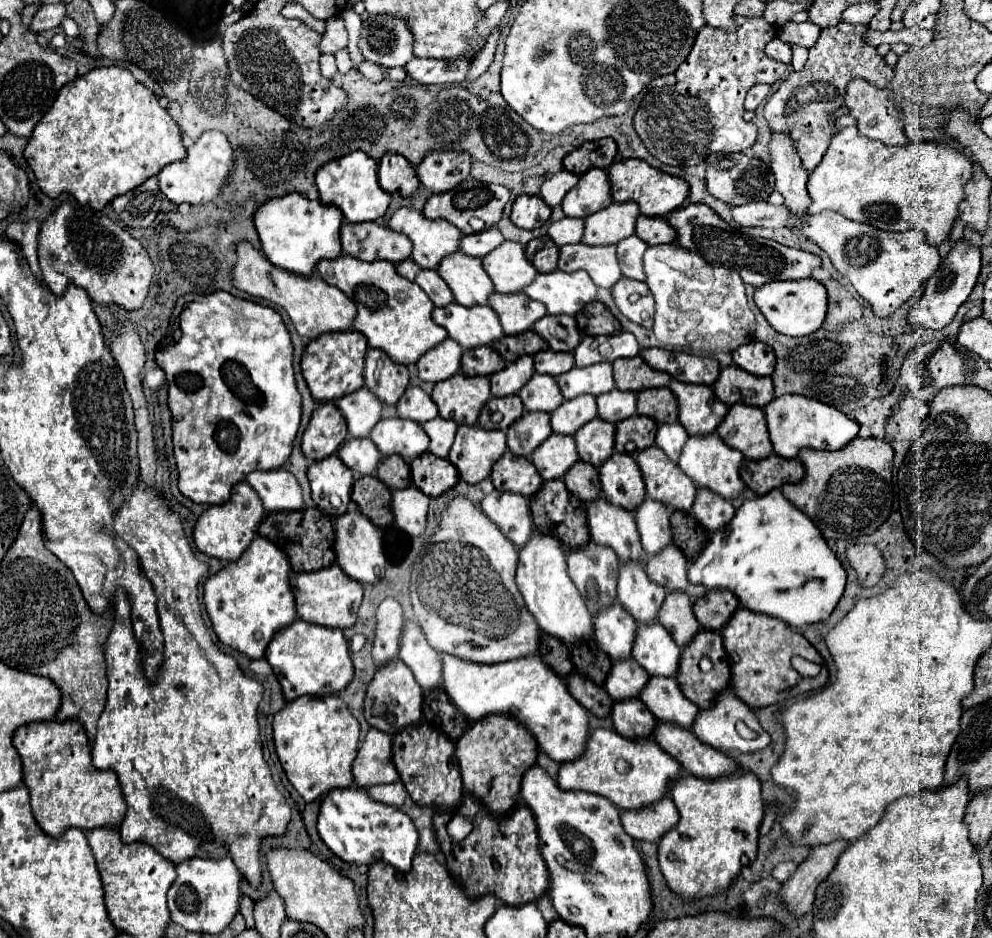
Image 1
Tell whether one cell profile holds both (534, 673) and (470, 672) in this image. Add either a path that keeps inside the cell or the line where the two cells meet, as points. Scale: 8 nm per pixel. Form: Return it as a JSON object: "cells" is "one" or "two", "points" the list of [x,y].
{"cells":"one","points":[[494,695]]}

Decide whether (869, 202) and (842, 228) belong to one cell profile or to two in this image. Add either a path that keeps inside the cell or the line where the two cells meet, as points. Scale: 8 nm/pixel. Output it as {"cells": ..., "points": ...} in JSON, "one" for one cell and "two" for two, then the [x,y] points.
{"cells":"two","points":[[807,214],[816,215],[823,211],[835,212],[857,223],[866,223],[871,225],[871,227],[879,229]]}

